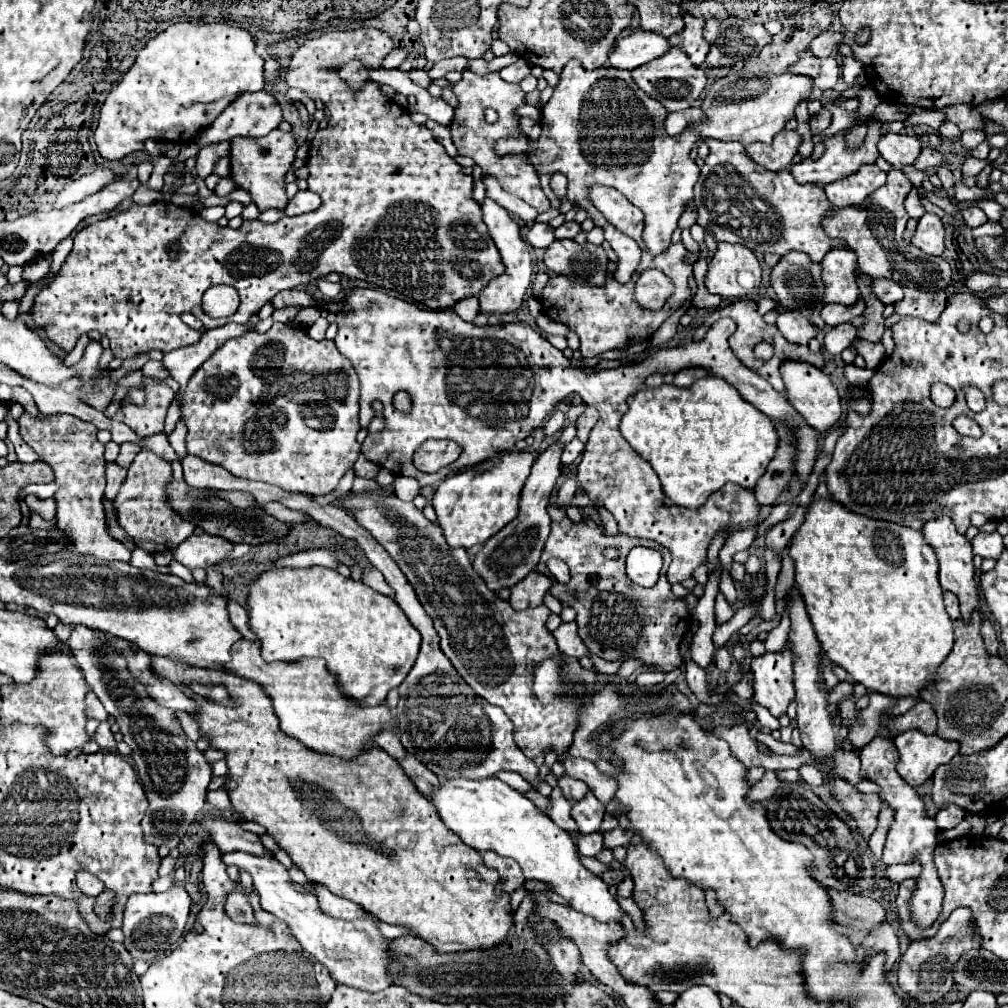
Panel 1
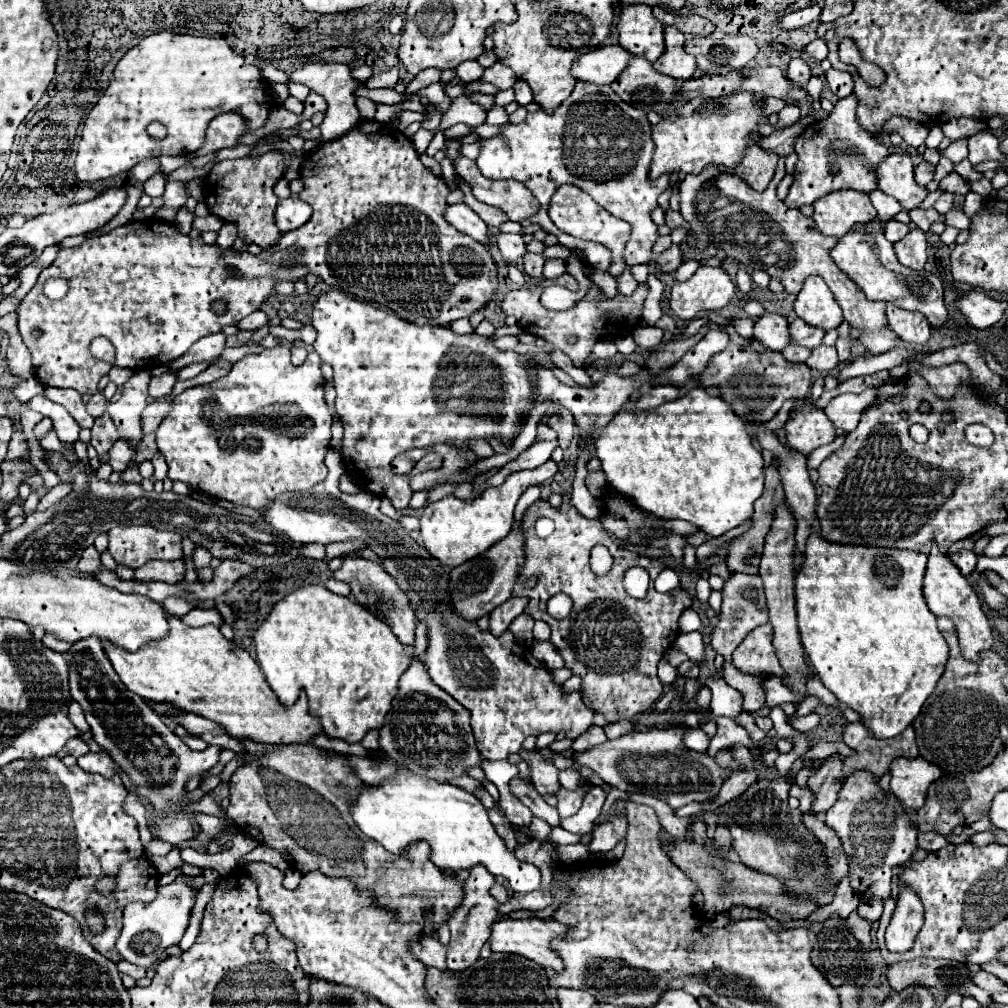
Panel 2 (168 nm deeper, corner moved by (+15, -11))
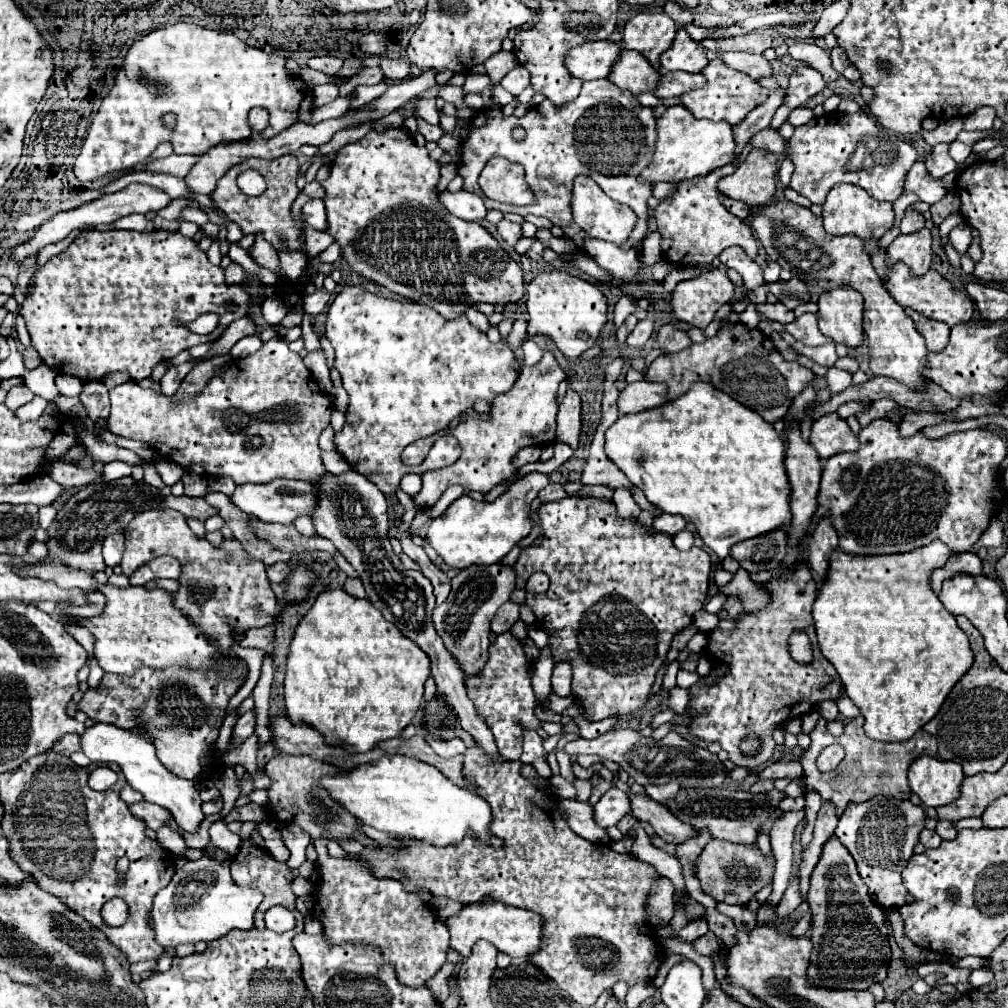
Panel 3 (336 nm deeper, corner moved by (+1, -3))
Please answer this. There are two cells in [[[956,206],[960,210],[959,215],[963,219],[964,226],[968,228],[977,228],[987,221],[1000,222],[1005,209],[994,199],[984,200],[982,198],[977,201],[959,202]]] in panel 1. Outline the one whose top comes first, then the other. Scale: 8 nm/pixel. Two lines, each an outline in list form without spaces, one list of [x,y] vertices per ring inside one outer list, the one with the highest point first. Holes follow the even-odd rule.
[[[979,199],[979,200],[974,200],[974,201],[968,201],[968,202],[959,202],[956,204],[957,208],[962,211],[963,209],[966,209],[967,207],[979,207],[985,215],[987,215],[988,221],[990,222],[1000,222],[1000,219],[1002,218],[1001,216],[1003,215],[1002,212],[1004,211],[1004,207],[1001,206],[1001,204],[997,203],[992,200],[984,200],[984,199]]]
[[[976,206],[963,209],[959,215],[963,219],[964,226],[968,228],[977,228],[988,221],[987,215]]]

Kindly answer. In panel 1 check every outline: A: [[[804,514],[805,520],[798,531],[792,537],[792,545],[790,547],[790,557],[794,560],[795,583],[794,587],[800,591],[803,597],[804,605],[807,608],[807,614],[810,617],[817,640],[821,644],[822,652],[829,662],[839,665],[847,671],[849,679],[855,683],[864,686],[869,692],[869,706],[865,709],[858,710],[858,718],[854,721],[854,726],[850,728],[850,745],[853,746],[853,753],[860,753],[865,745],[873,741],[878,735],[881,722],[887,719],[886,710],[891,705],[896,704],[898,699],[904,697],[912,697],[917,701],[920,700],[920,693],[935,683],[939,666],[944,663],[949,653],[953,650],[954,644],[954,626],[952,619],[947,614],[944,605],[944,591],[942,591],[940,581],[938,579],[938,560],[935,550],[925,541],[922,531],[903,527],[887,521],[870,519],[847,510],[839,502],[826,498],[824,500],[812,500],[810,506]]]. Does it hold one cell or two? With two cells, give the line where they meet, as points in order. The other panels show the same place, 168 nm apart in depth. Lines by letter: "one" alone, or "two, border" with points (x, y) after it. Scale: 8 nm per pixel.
A: two, border (869, 692), (881, 692), (897, 699)

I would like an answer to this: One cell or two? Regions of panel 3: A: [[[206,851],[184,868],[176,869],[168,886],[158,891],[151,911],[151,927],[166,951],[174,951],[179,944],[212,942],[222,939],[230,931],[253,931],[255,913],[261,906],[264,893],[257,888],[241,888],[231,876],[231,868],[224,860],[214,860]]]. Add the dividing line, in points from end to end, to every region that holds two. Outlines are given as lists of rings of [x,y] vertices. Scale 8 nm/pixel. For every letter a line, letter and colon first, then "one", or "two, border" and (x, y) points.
A: one

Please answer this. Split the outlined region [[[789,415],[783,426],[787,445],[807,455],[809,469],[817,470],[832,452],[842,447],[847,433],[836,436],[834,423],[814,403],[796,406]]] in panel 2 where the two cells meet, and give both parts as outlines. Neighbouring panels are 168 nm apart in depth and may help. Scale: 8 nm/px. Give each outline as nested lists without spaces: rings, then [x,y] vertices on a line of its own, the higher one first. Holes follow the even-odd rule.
[[[814,403],[796,406],[789,415],[783,427],[790,448],[809,455],[815,448],[835,440],[837,433],[834,423]]]
[[[847,433],[836,436],[834,441],[830,442],[830,444],[823,444],[819,448],[815,448],[811,454],[806,456],[806,465],[808,465],[809,469],[817,470],[820,467],[820,464],[837,449],[842,447],[843,442],[845,441]]]

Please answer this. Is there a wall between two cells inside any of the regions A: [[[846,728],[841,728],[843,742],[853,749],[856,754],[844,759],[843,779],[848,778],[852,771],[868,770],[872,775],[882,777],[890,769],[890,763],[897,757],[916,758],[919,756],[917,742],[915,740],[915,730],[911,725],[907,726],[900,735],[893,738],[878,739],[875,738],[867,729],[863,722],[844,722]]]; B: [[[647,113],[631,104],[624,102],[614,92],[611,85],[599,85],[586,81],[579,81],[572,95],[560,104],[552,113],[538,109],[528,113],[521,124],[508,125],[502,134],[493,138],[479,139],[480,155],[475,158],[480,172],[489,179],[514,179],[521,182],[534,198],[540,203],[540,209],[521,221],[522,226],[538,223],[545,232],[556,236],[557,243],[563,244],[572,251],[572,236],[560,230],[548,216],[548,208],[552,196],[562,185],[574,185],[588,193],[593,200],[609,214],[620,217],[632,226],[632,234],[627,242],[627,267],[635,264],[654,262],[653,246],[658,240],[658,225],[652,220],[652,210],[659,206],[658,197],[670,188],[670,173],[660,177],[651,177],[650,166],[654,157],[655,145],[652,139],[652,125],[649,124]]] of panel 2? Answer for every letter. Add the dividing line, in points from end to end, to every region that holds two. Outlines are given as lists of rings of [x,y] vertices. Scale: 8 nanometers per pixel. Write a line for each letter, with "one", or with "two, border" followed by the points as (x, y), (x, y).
A: one
B: one

